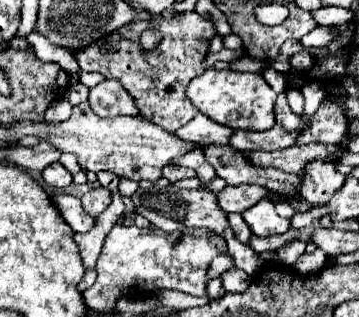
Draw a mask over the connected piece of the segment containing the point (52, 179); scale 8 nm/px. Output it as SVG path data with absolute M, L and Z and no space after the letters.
M51 163L43 169L43 179L51 187L67 187L73 181L73 175L61 163Z

